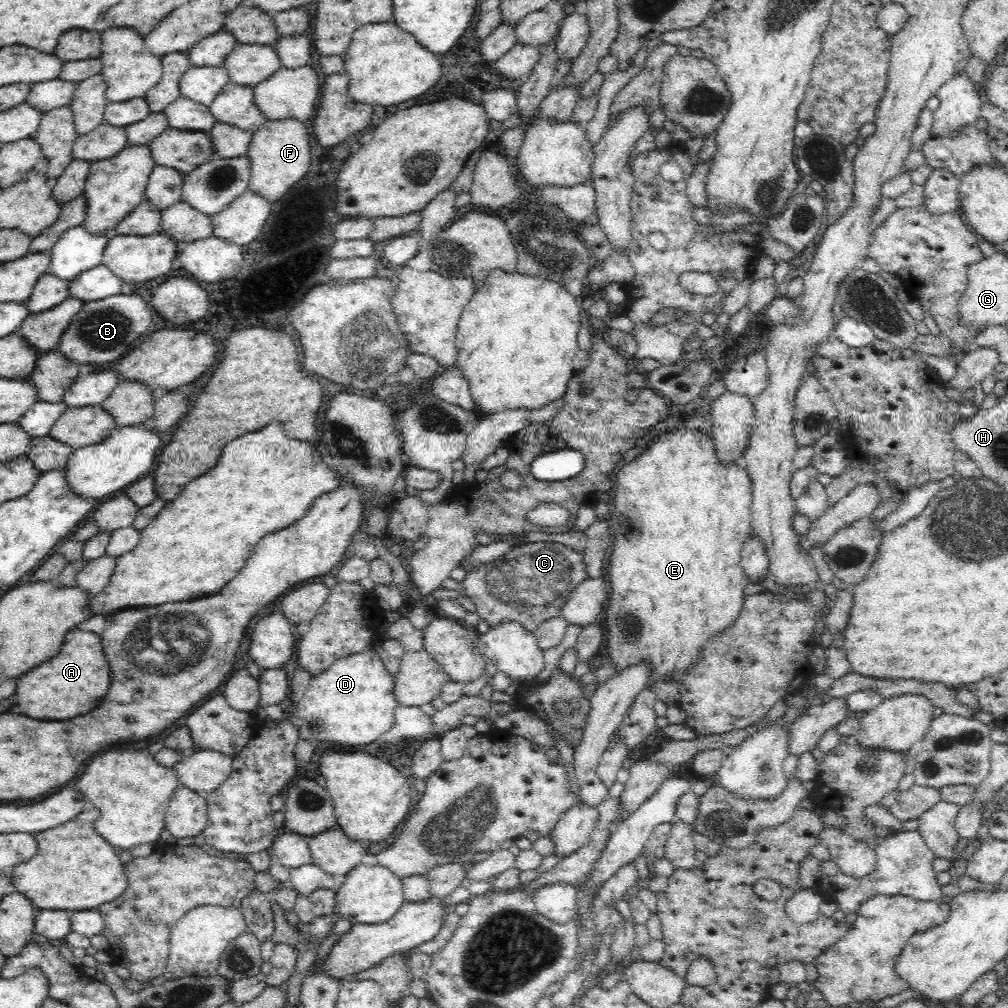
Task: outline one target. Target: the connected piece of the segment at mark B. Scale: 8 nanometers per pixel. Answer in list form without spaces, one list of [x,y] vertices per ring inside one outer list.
[[[117,294],[85,303],[64,332],[58,350],[67,358],[84,364],[85,368],[89,363],[104,364],[118,360],[130,352],[131,345],[139,342],[150,328],[152,318],[148,302],[138,294]]]

